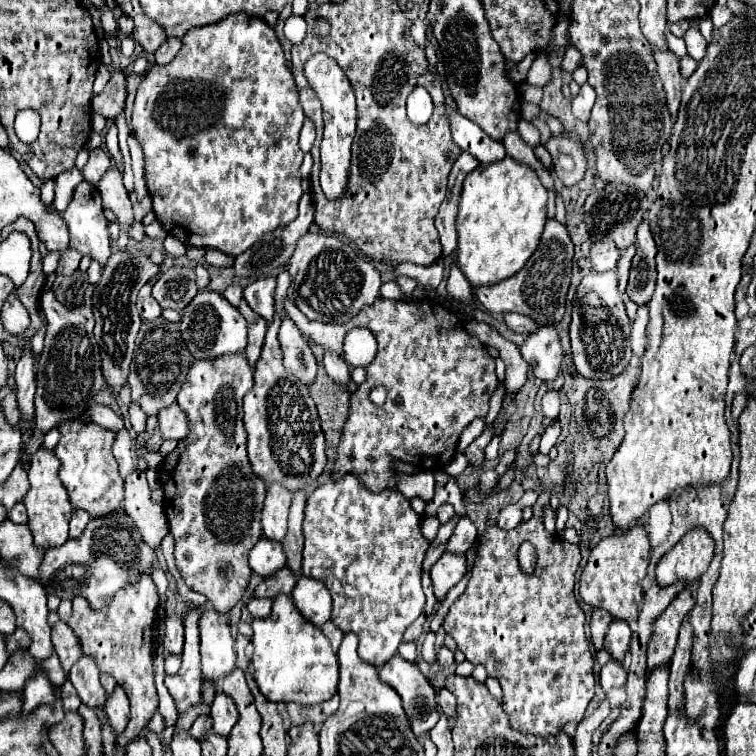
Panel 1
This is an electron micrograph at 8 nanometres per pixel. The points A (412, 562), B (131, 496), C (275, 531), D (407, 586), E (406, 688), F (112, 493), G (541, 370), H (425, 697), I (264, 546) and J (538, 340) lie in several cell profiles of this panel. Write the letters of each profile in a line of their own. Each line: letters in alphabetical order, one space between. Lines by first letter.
A D
B
C
E H
F
G J
I

